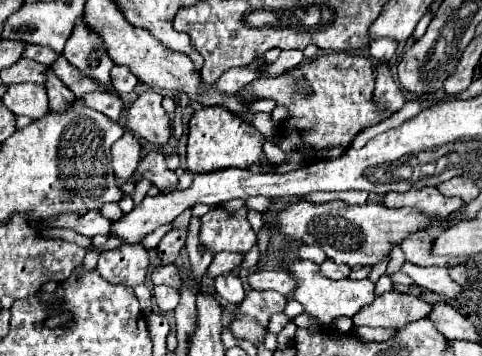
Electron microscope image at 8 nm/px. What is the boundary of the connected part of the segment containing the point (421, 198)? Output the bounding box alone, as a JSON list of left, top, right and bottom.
[383,186,465,216]

